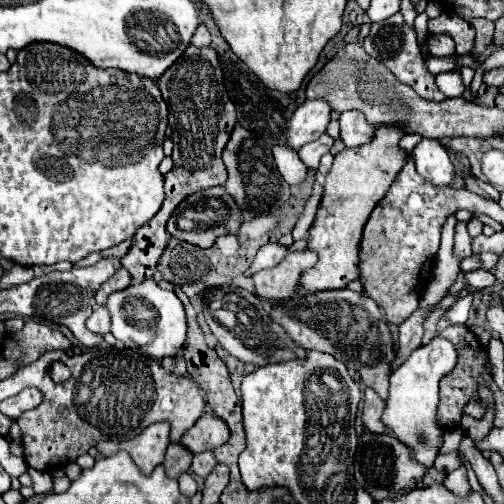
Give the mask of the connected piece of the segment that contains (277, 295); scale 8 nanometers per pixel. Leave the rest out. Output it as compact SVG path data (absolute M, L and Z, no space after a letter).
M290 252L278 266L270 268L270 270L260 270L252 276L254 280L254 288L256 288L256 294L262 296L262 298L268 298L268 300L288 300L292 298L294 294L298 294L298 278L300 274L306 270L306 268L312 268L316 264L316 256L314 252Z

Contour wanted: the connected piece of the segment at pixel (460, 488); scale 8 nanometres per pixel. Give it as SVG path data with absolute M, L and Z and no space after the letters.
M464 466L458 468L458 470L454 470L454 472L448 472L446 478L444 478L444 486L450 492L454 492L456 496L462 496L462 498L472 492L472 488L468 484L468 474L466 474L466 468Z

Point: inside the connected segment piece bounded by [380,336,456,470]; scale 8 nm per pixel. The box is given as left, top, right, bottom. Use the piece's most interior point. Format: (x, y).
(410, 414)

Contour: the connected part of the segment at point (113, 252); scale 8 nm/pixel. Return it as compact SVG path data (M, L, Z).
M124 240L124 242L120 242L118 246L112 246L112 248L104 250L104 252L102 252L102 256L114 256L114 258L122 258L122 256L126 256L126 252L130 250L130 246L132 246L132 240Z

